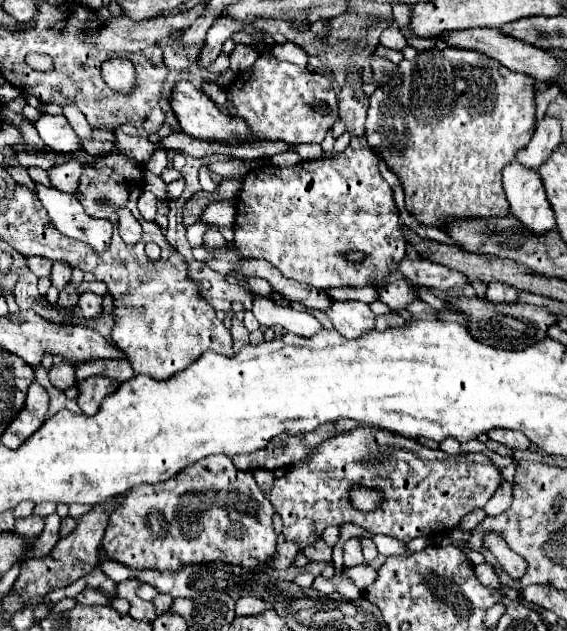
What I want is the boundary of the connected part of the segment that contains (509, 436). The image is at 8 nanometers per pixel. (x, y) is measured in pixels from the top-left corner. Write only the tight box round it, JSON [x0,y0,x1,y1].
[487,428,529,450]

